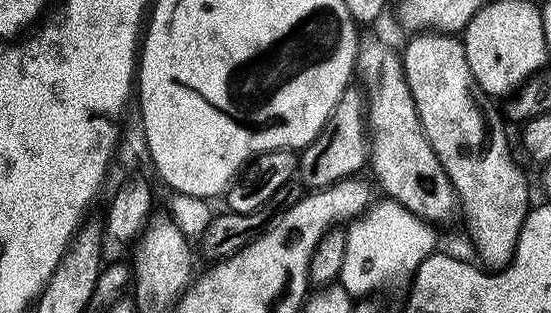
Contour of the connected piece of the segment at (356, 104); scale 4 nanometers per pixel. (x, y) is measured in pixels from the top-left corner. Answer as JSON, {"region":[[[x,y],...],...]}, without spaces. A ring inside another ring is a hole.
{"region":[[[347,88],[346,93],[336,102],[328,122],[322,132],[308,147],[301,149],[296,160],[296,176],[306,190],[327,188],[341,180],[351,179],[368,164],[368,127],[367,113],[364,111],[364,96],[356,90]]]}

